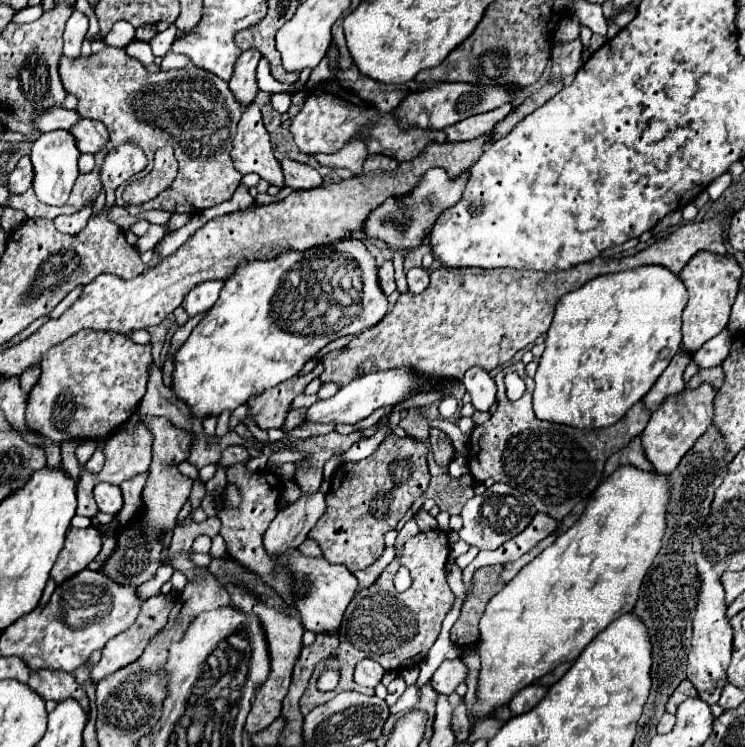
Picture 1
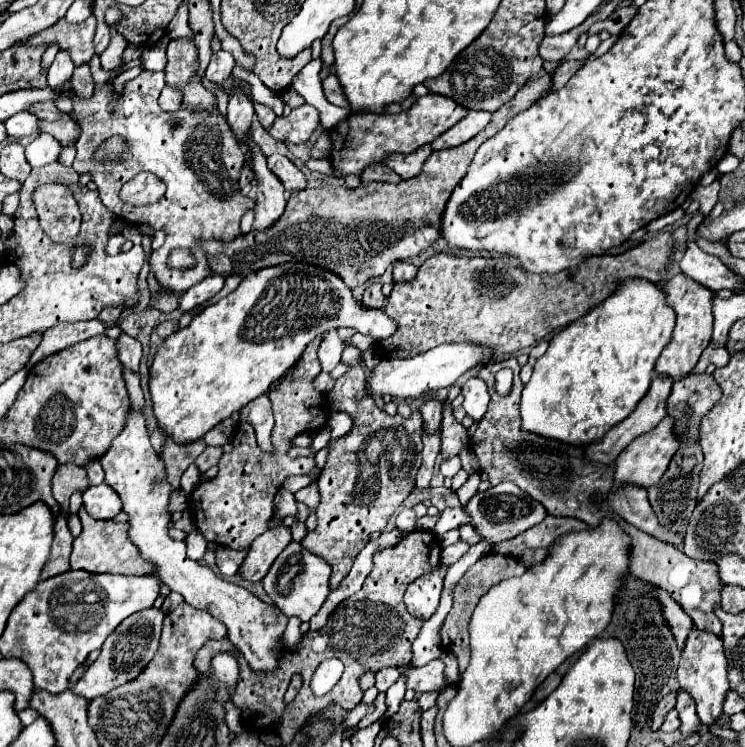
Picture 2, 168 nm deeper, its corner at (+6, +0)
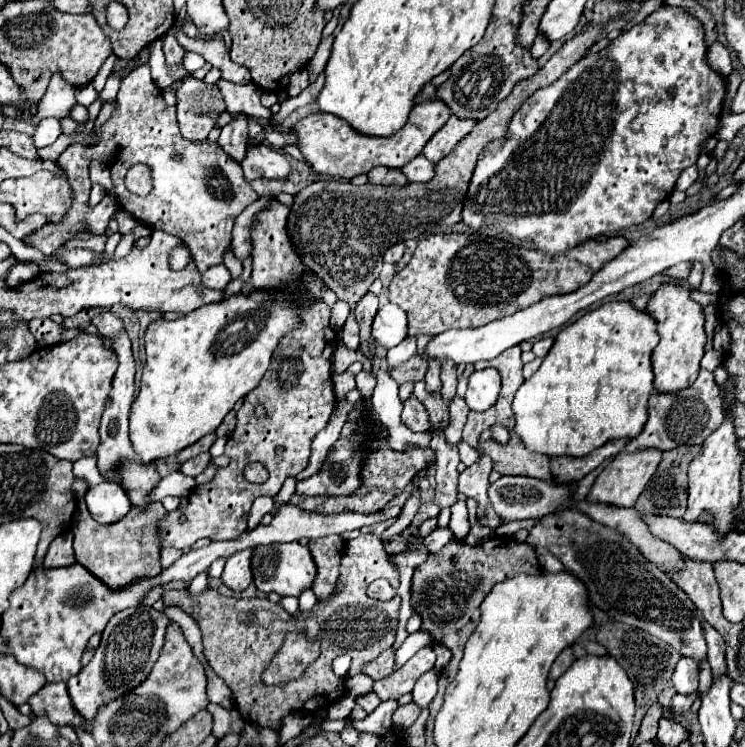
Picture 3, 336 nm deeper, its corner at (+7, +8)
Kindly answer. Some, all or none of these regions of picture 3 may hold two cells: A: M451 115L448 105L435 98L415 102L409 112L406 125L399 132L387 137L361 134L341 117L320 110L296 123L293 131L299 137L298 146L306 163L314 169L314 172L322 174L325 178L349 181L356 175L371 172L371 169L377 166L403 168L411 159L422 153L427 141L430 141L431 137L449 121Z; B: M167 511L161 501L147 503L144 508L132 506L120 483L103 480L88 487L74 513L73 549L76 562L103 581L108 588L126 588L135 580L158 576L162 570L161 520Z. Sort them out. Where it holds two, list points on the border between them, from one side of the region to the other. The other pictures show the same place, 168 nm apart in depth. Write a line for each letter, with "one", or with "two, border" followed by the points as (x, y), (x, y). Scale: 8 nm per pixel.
A: one
B: two, border (82, 500), (92, 518), (102, 524), (109, 524), (117, 520), (132, 506)

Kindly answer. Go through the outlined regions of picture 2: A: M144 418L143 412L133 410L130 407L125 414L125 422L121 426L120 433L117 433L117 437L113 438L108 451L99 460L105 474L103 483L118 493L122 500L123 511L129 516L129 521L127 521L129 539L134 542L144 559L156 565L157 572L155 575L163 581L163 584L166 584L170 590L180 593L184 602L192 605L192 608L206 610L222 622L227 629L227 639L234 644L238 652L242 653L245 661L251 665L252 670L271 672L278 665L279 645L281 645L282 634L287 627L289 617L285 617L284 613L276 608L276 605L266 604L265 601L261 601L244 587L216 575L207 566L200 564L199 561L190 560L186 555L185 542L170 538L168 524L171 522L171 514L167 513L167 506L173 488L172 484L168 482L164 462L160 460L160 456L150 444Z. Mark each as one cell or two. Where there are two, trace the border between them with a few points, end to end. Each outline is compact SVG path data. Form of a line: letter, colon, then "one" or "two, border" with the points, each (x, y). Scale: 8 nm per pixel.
A: one

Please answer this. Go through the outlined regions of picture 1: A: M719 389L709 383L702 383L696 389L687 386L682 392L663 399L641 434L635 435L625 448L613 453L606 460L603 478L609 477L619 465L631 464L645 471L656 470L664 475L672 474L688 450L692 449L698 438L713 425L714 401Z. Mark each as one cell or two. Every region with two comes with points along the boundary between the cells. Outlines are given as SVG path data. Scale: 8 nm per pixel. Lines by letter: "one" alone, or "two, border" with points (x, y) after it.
A: two, border (641, 434), (640, 440), (645, 457), (653, 469)

